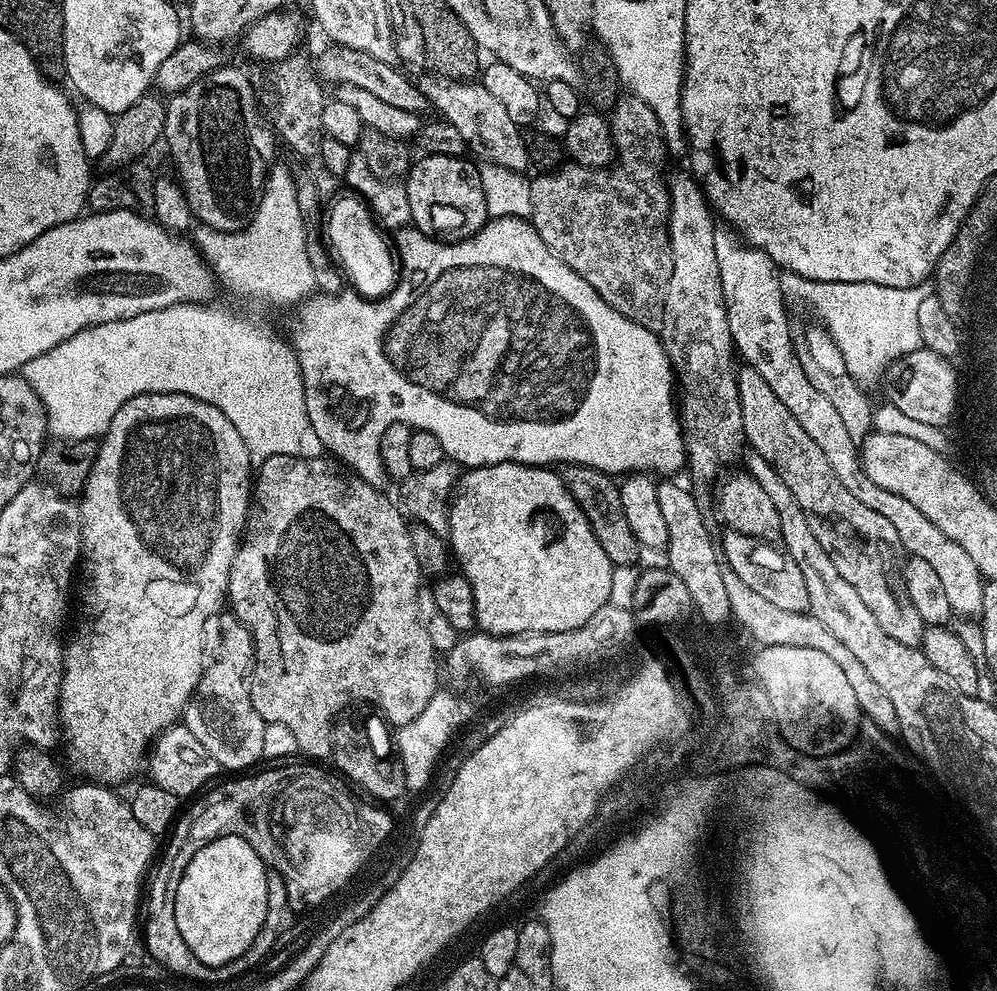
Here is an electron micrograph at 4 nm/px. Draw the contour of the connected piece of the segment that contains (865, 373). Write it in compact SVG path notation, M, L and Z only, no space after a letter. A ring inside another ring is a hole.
M781 271L778 274L779 290L783 294L784 305L790 310L800 308L803 304L810 306L817 318L836 342L846 370L858 383L869 386L885 377L892 364L916 352L923 343L918 324L918 311L927 296L934 293L931 283L925 282L914 287L878 286L876 283L840 283L818 282L814 279L802 278L793 272Z

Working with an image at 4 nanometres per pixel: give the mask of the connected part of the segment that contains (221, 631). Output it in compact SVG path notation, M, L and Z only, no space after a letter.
M221 610L215 612L210 618L206 618L204 623L204 669L194 694L184 708L182 724L183 727L190 730L190 734L194 734L194 738L198 738L198 742L202 742L206 754L210 754L210 758L214 758L214 762L221 769L248 770L261 763L259 760L260 755L264 752L266 725L264 719L258 714L258 710L254 710L254 702L248 693L253 659L252 631L231 610Z

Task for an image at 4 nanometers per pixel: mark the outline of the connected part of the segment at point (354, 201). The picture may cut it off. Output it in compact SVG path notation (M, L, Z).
M355 194L339 195L329 205L324 218L324 240L332 255L335 263L338 263L347 276L347 279L352 282L351 287L360 293L360 295L368 299L376 299L380 296L387 296L388 292L396 285L400 276L400 260L399 253L396 251L395 245L384 236L386 235L375 222L371 213L371 209L361 198Z

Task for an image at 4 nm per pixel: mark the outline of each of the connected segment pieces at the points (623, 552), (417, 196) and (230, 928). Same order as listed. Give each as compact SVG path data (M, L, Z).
M581 464L563 465L559 474L574 502L578 502L578 506L586 514L602 550L606 550L606 558L610 558L613 566L635 565L641 547L634 538L634 530L630 530L630 522L626 522L626 514L622 514L622 498L617 481L609 473Z
M421 155L408 169L403 181L406 198L410 202L411 223L419 232L433 238L447 238L455 242L472 236L490 217L482 190L479 167L468 158L459 156Z
M220 836L190 858L178 882L171 918L177 922L178 934L198 962L221 967L250 948L266 918L269 875L254 846L237 836Z

